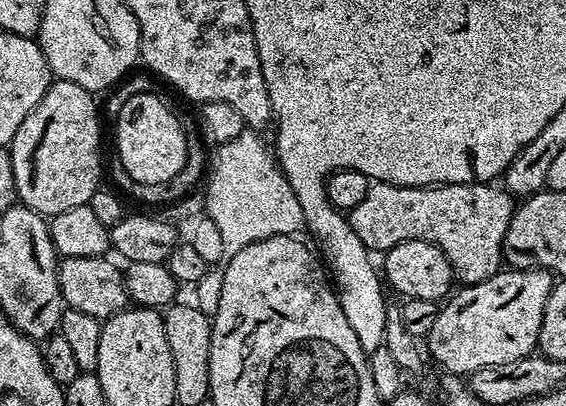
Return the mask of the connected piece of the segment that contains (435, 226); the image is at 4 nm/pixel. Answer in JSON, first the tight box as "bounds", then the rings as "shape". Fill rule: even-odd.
{"bounds":[349,182,516,286],"shape":[[[375,182],[365,199],[349,214],[349,219],[364,249],[371,251],[372,248],[376,254],[410,240],[437,246],[445,254],[454,279],[466,286],[485,282],[485,278],[500,271],[504,263],[505,234],[516,207],[516,197],[490,183],[414,188]]]}

